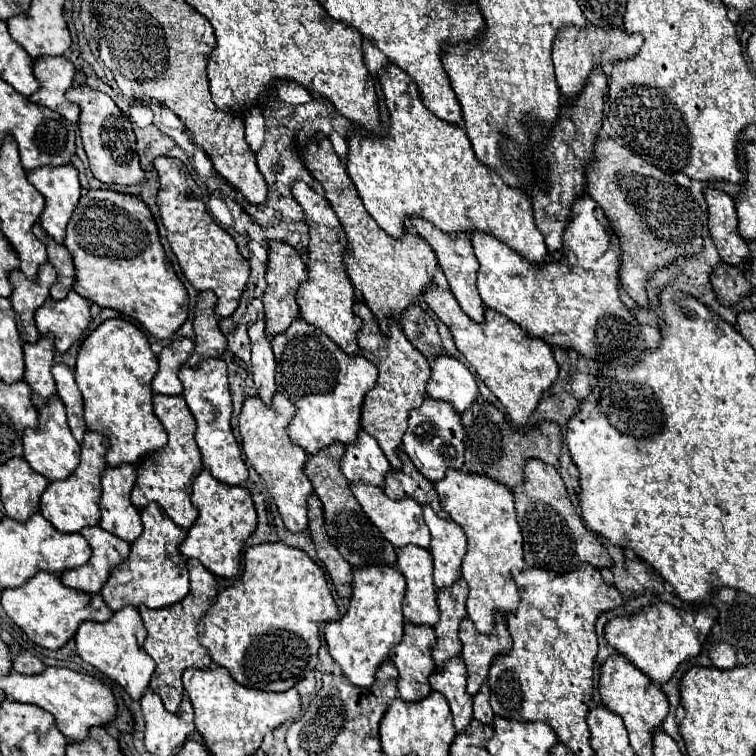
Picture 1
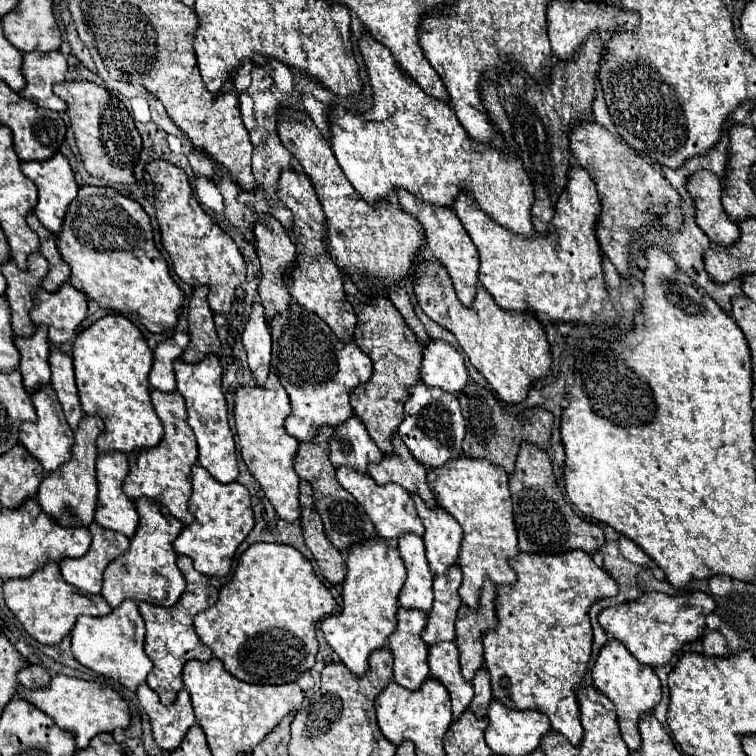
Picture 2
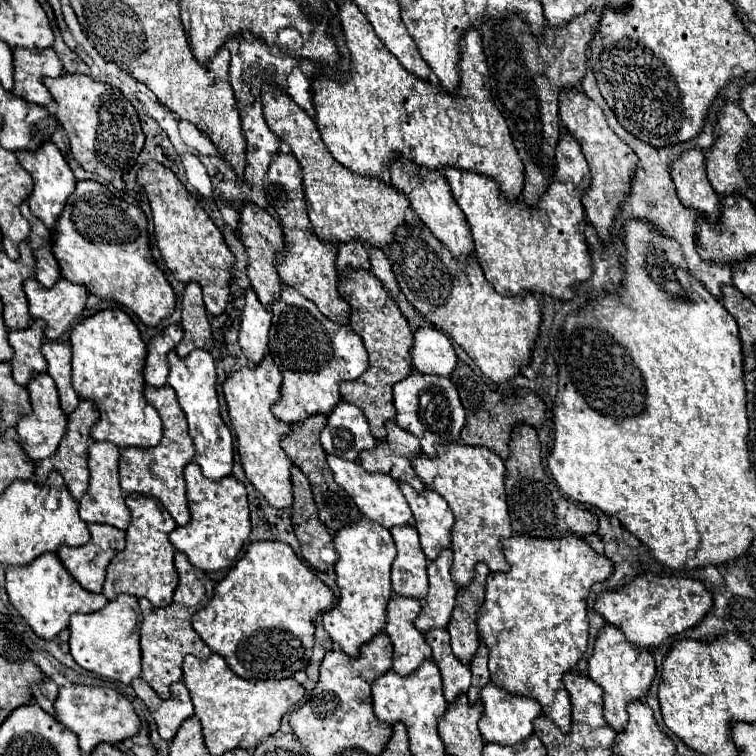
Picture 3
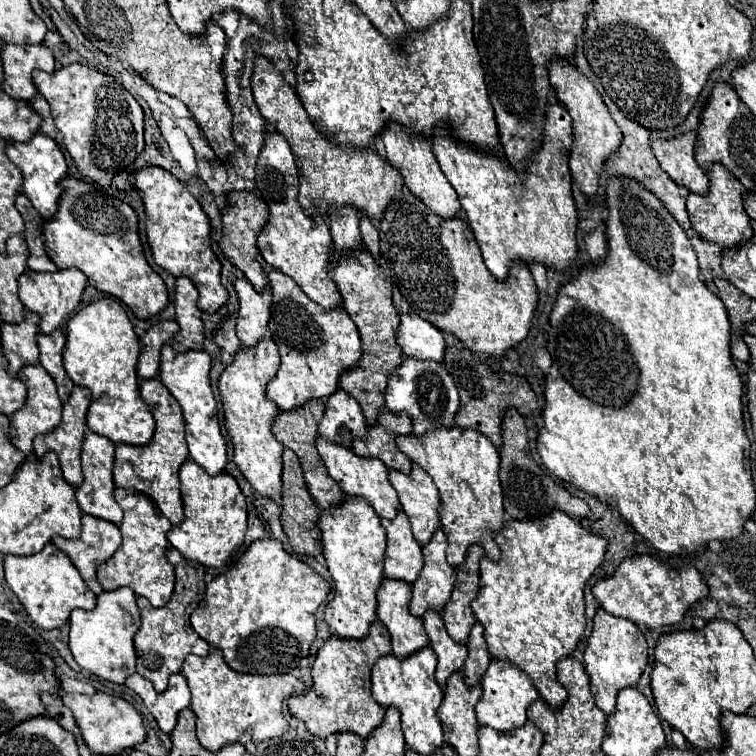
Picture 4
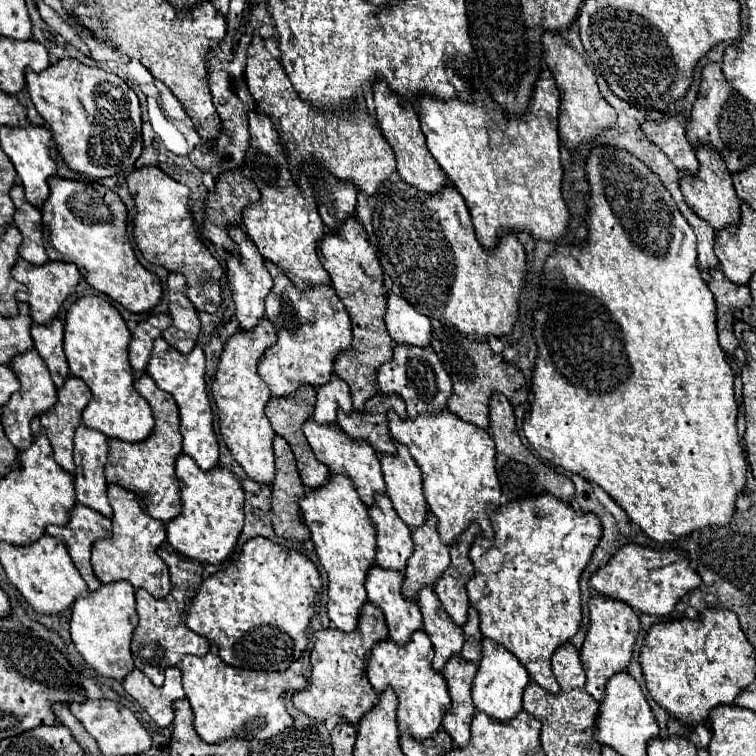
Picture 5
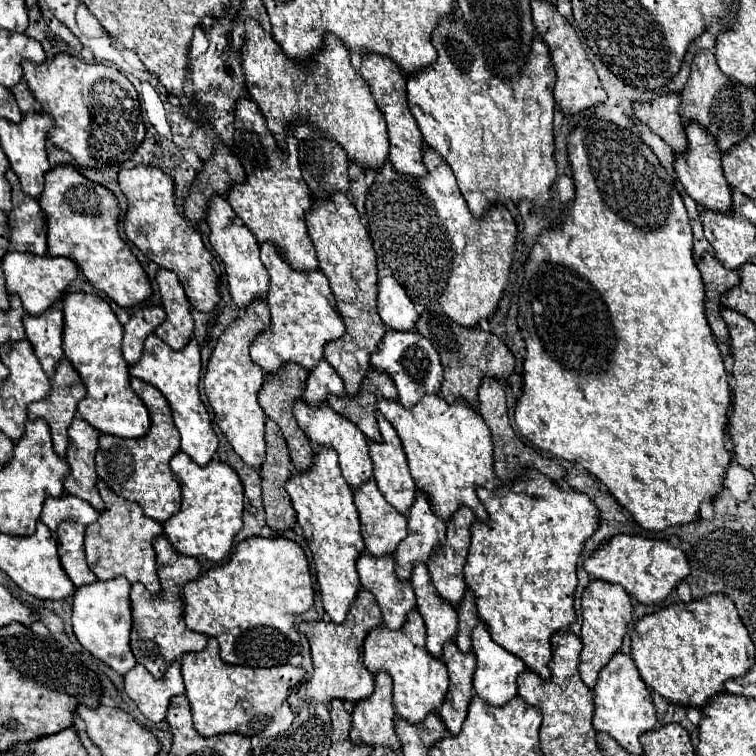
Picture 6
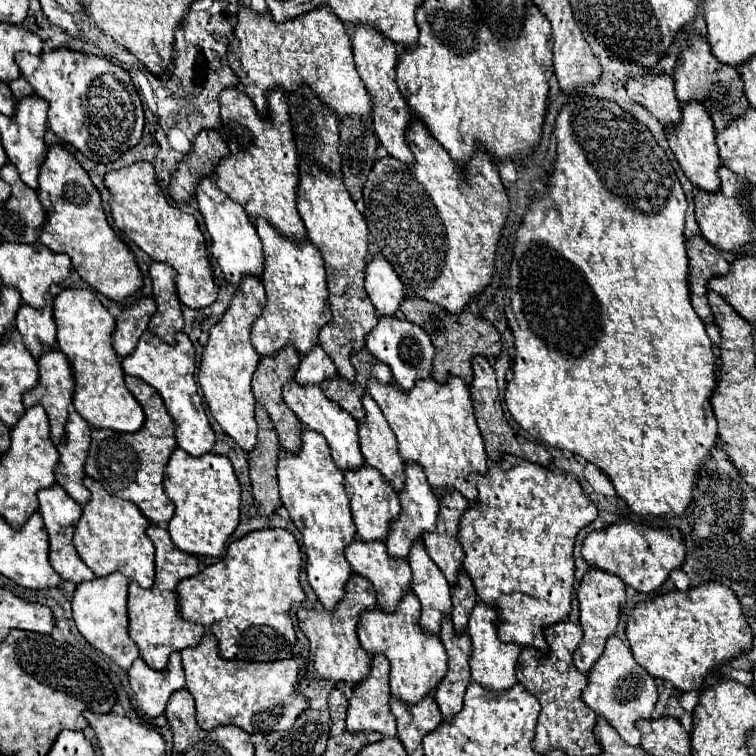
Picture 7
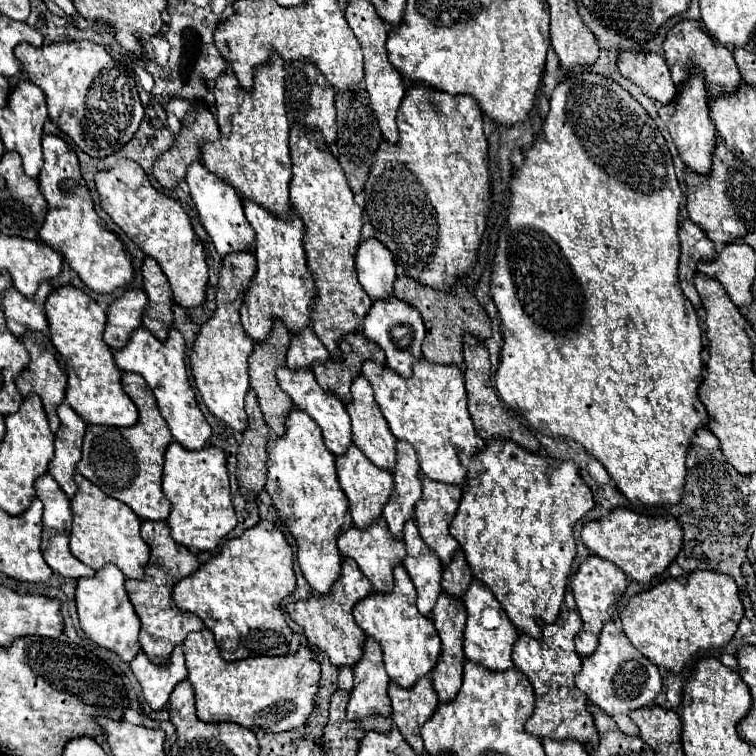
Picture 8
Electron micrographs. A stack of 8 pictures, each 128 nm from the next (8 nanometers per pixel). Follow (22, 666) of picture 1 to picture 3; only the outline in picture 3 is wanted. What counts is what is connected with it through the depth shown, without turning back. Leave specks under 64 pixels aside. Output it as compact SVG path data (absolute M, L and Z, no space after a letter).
M44 680L42 684L32 686L32 694L36 698L36 704L54 716L54 700L58 698L58 686L52 680Z

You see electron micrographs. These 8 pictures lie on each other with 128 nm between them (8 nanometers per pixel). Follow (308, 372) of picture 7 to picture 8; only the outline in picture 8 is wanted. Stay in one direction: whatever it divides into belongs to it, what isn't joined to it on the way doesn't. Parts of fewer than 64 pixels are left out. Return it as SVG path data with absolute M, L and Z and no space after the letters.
M302 328L298 334L292 334L290 348L286 354L286 366L296 368L310 368L314 362L326 362L328 350L324 344L316 338L312 328Z

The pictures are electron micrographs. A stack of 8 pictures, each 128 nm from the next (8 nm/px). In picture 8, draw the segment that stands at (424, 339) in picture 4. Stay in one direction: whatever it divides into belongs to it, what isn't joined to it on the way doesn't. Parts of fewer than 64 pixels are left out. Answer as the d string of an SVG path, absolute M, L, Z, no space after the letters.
M376 238L362 240L356 250L356 272L362 288L372 300L386 300L392 296L396 280L394 256Z

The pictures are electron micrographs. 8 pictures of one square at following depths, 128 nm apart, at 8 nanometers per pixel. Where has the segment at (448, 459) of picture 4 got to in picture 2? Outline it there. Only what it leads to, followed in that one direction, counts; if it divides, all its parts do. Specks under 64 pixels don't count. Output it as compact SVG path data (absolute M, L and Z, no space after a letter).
M458 456L454 460L448 460L440 468L428 470L426 480L438 504L446 508L464 530L464 540L458 554L458 566L464 578L458 588L458 594L464 604L476 608L480 586L486 578L492 580L496 586L514 584L516 580L516 574L508 564L508 558L514 558L518 554L508 474L500 466L494 466L484 458Z

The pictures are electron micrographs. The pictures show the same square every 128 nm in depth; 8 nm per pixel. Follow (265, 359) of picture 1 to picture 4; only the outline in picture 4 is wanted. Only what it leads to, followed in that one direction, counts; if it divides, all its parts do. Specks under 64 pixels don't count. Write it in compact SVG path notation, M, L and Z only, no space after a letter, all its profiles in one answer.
M238 274L234 282L234 290L238 294L238 324L236 332L244 346L258 344L258 340L264 336L268 318L270 318L270 304L272 304L272 290L266 286L262 292L256 292L252 284L244 278L244 274Z

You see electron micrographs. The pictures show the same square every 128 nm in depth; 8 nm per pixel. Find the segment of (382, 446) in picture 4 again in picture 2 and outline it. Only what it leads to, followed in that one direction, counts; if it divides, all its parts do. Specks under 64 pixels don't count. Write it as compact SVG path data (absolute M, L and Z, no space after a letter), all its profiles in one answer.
M398 434L392 436L392 446L392 454L384 456L378 464L368 464L368 474L378 484L396 482L406 492L418 494L428 506L436 506L436 498L426 484L426 468L422 468L422 464L410 456L410 450Z

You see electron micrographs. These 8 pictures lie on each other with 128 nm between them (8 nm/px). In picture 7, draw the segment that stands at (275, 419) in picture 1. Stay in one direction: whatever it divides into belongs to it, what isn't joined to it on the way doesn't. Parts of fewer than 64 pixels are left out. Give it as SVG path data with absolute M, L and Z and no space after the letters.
M244 276L236 294L230 302L230 308L220 318L214 328L210 328L208 342L202 350L202 362L198 370L198 384L204 390L204 400L210 408L210 414L222 426L222 430L236 440L240 448L246 452L256 444L256 420L254 420L254 396L250 390L252 374L260 362L258 352L250 342L250 328L256 316L260 316L262 306L266 304L266 294L262 286L262 278L258 276Z

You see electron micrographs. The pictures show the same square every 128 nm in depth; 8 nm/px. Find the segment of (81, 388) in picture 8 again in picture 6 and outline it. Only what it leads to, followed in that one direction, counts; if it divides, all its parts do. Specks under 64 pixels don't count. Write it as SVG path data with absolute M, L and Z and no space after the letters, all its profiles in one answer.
M72 292L62 300L64 336L62 348L86 386L86 398L80 400L80 416L102 434L120 438L140 438L150 428L150 418L144 402L130 388L128 364L122 358L122 324L112 312L110 304L98 294Z

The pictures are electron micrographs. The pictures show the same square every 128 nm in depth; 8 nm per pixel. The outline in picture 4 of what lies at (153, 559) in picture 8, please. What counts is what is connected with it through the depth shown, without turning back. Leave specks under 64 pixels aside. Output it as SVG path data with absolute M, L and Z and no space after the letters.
M168 548L166 552L168 562L174 566L176 572L176 588L174 594L170 598L170 602L162 608L154 608L144 596L136 598L136 604L140 608L142 614L142 624L140 630L134 636L134 648L136 648L136 672L146 676L156 692L166 690L168 686L168 678L174 672L180 672L184 658L188 654L193 653L201 657L206 657L210 646L206 640L202 640L190 626L188 618L192 614L192 610L200 604L200 600L204 600L206 596L206 582L204 582L204 566L194 564L190 560L186 560L176 548Z

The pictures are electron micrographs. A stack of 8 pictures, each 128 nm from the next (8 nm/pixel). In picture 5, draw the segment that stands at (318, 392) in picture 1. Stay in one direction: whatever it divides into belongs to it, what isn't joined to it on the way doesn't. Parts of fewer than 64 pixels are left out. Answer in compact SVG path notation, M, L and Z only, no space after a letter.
M266 260L266 268L274 280L266 296L266 318L274 324L278 340L262 354L262 360L258 360L260 378L268 384L272 396L286 396L302 384L326 384L332 376L336 354L346 350L352 342L352 324L346 308L340 304L332 286L320 284L300 290L274 262Z

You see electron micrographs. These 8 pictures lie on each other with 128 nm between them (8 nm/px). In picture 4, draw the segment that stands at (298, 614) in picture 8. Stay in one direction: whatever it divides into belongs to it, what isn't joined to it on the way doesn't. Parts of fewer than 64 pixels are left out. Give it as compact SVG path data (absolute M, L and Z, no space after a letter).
M374 620L368 636L360 640L342 640L338 636L330 636L316 654L316 662L312 666L312 688L302 696L288 698L290 714L300 718L312 734L322 738L332 732L356 732L358 736L366 738L384 718L384 708L372 698L370 670L372 664L390 650L390 634L380 620Z

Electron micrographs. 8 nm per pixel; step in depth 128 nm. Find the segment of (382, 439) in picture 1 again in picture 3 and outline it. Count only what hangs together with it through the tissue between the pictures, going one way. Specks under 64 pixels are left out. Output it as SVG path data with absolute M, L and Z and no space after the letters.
M362 268L344 270L338 282L338 292L350 304L350 326L354 328L356 334L360 334L370 360L368 370L358 380L340 384L340 394L342 394L342 400L362 408L374 438L382 440L386 436L386 426L384 426L386 420L394 418L392 386L402 378L406 378L412 370L408 350L414 340L414 334L406 318L402 316L398 304L390 298L384 284L370 270L362 270Z

